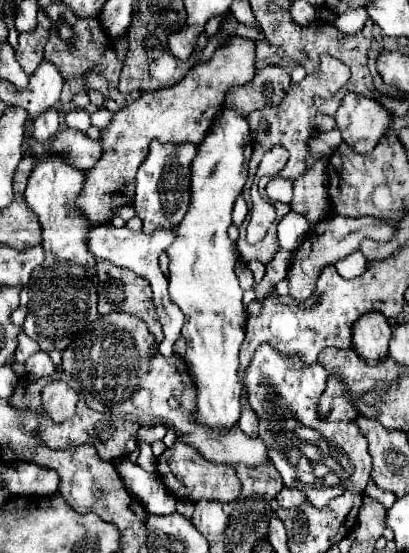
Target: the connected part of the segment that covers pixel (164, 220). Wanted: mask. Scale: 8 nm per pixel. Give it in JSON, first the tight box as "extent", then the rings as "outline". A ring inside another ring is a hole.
{"extent":[134,141,196,235],"outline":[[[152,141],[150,153],[136,175],[134,209],[138,211],[138,217],[144,223],[144,233],[152,235],[156,229],[174,231],[182,221],[190,201],[188,169],[190,169],[190,161],[194,159],[194,153],[196,153],[194,145],[158,145],[158,141]]]}

